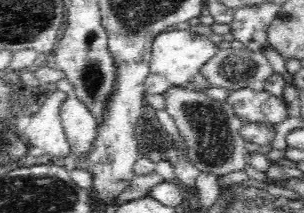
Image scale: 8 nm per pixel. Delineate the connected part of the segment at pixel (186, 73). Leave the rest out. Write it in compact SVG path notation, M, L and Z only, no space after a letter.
M184 26L184 28L175 27L171 30L160 32L152 42L149 74L161 76L170 85L188 90L207 88L207 84L203 82L203 78L197 72L200 65L218 50L219 46L216 43L212 43L206 36L193 33L188 26Z

